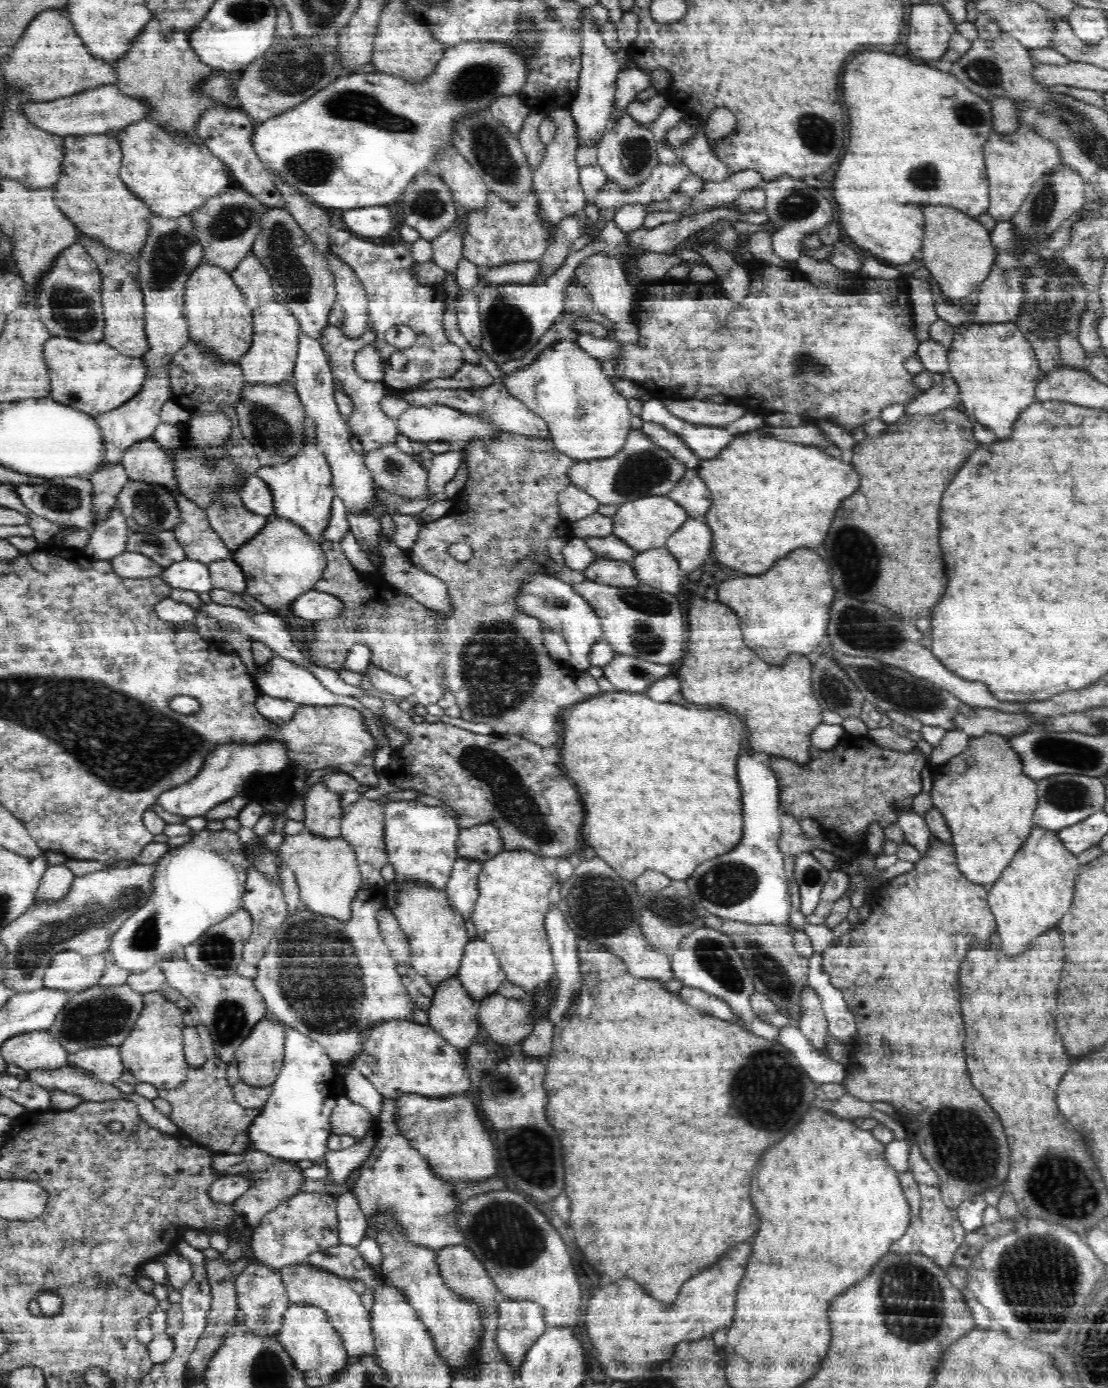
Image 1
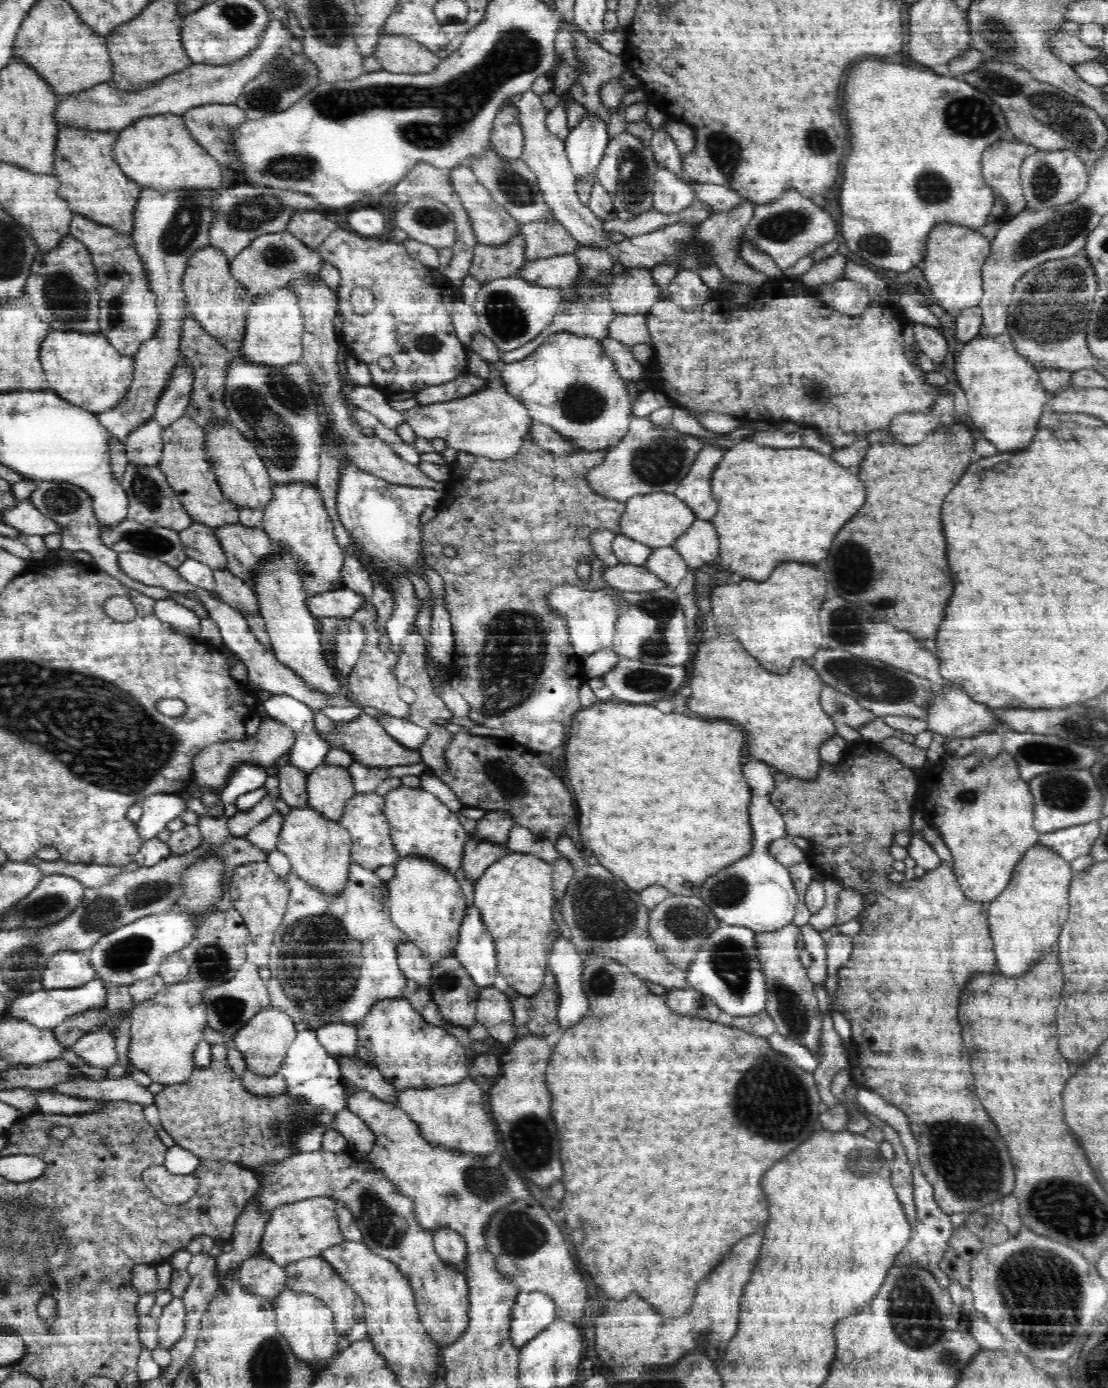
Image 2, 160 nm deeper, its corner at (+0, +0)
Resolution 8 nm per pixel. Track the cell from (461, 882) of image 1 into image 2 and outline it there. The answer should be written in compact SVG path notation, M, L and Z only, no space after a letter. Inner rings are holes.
M470 836L465 844L461 868L465 875L476 882L483 872L500 857L510 853L505 845L484 843L478 836Z

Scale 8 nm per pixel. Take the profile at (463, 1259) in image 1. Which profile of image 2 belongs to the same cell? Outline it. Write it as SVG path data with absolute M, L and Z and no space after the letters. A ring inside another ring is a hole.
M434 1228L432 1235L436 1254L442 1262L463 1271L466 1258L468 1258L466 1241L456 1231L449 1228Z

